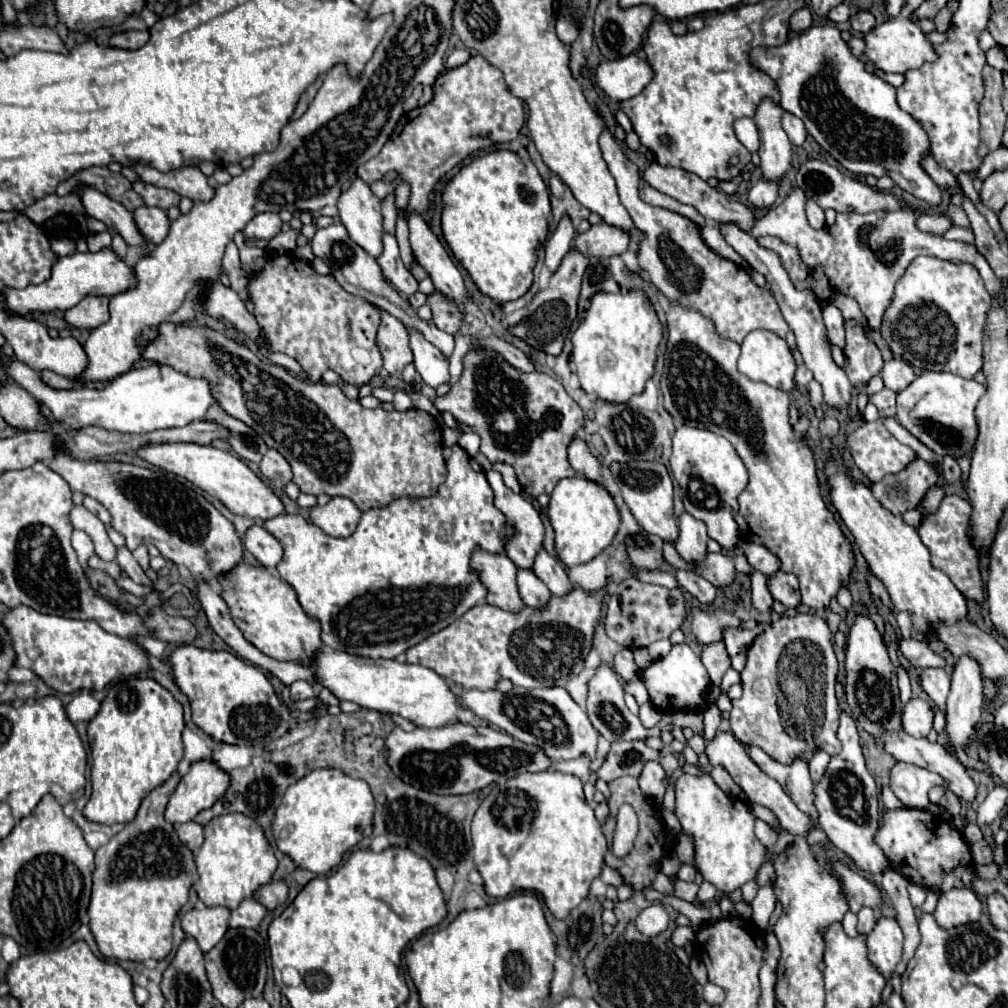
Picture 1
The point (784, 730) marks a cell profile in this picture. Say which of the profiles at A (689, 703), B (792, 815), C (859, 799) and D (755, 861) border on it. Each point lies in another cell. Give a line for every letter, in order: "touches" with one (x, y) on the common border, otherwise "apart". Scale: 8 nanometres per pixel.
A: apart
B: touches (738, 740)
C: touches (837, 736)
D: apart

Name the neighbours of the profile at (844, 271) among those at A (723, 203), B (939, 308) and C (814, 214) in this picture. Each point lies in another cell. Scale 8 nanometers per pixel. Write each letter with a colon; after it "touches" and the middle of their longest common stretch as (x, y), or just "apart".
A: touches (754, 223)
B: touches (938, 258)
C: touches (808, 219)

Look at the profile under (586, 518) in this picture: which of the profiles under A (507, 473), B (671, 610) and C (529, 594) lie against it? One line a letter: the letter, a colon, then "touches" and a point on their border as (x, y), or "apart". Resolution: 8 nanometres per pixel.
A: apart
B: apart
C: apart

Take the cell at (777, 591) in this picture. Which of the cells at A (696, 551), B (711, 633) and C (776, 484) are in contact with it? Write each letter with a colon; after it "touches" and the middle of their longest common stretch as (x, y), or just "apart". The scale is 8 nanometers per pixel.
A: apart
B: apart
C: touches (797, 579)

